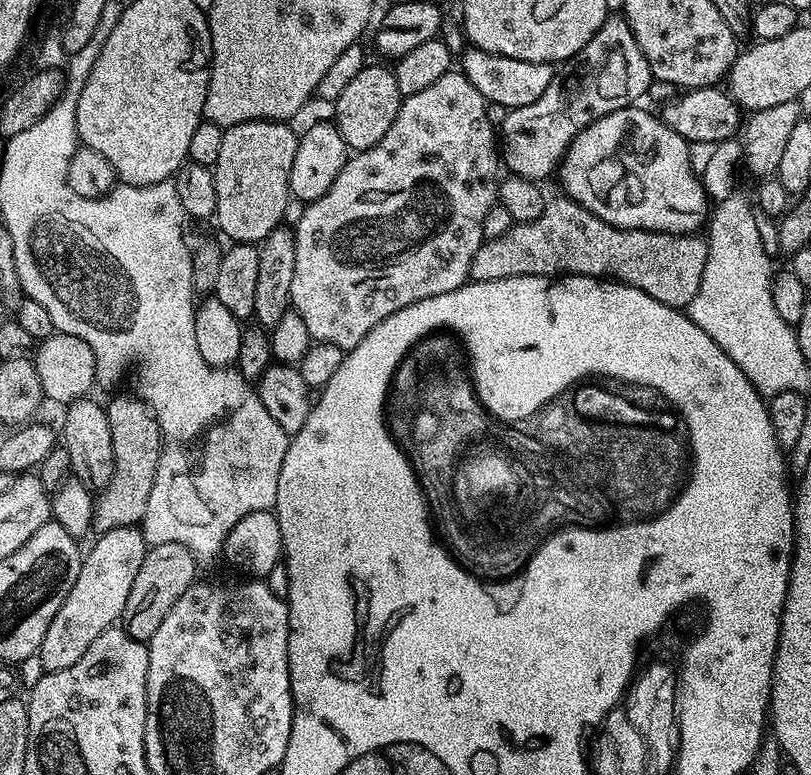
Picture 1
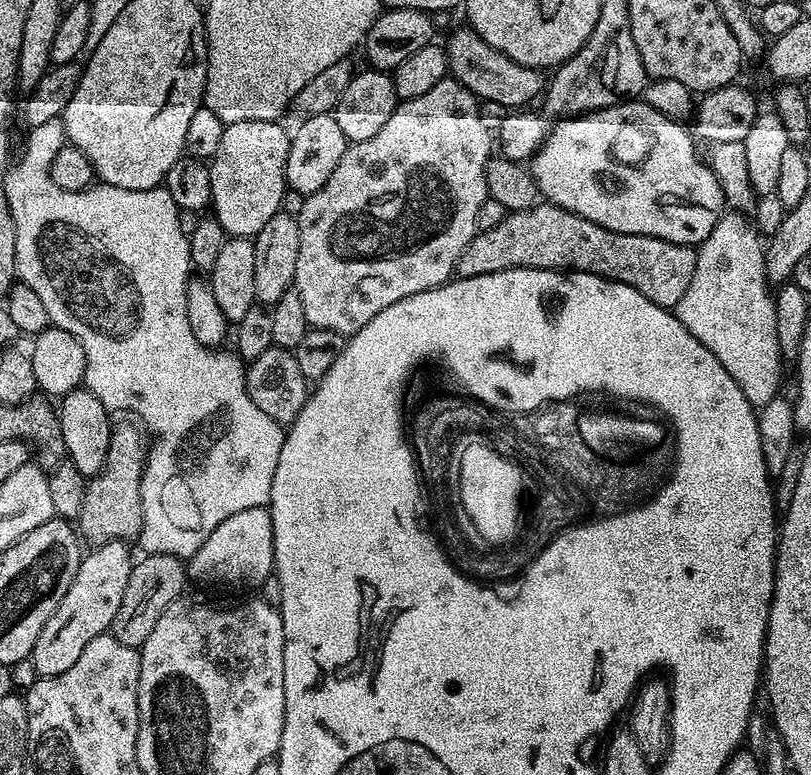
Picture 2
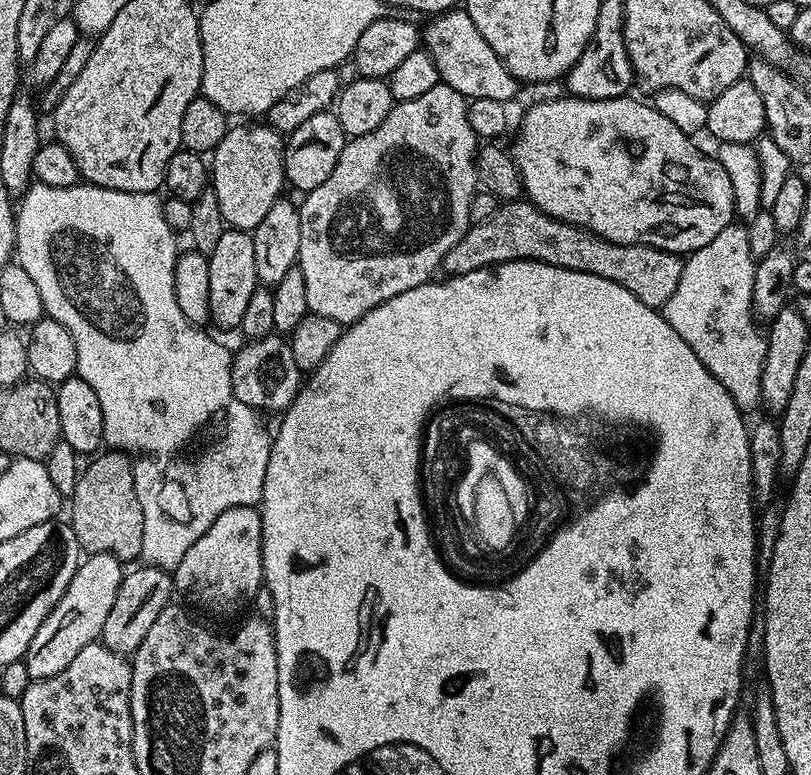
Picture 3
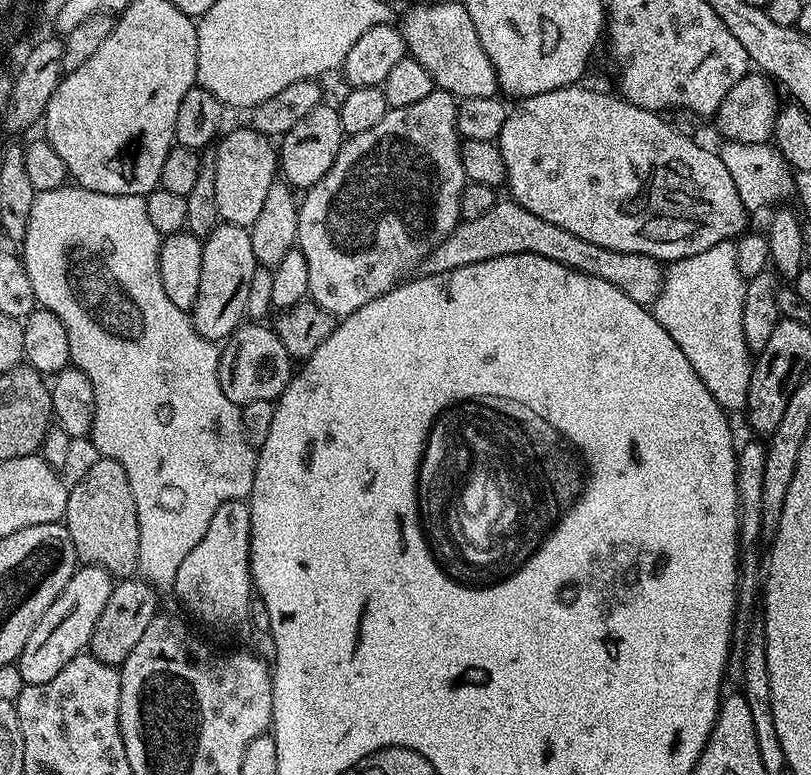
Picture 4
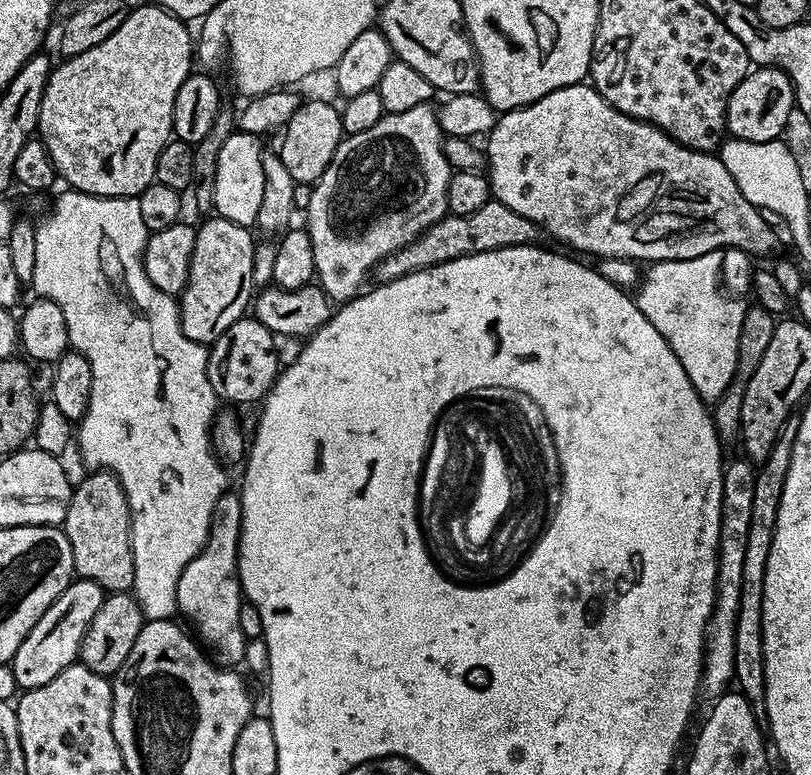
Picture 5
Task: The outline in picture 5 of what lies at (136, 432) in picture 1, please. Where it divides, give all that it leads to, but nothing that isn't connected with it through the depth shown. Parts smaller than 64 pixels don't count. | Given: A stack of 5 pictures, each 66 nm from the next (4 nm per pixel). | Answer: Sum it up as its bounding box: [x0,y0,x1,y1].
[62,470,134,594]

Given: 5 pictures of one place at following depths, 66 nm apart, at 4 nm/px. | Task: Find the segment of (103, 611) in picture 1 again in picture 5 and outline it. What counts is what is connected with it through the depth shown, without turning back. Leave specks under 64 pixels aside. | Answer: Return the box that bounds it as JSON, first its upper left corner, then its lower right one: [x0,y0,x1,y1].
[10,579,105,690]

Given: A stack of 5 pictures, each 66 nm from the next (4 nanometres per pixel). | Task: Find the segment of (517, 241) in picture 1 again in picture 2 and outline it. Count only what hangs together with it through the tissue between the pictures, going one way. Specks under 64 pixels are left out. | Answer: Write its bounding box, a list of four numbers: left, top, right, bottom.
[455,202,696,310]

